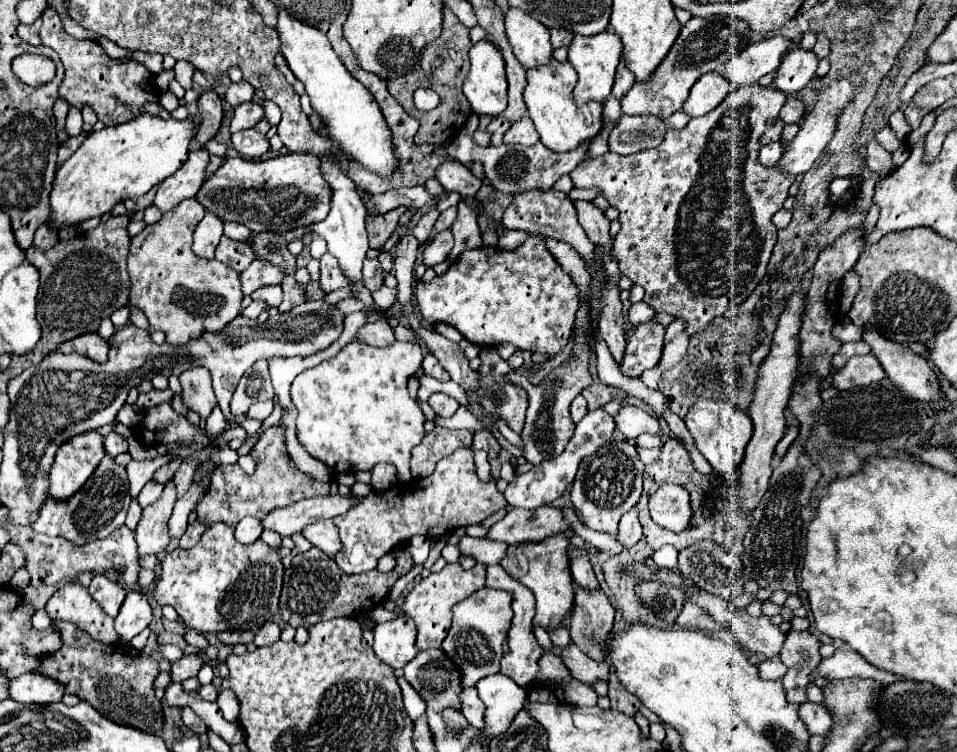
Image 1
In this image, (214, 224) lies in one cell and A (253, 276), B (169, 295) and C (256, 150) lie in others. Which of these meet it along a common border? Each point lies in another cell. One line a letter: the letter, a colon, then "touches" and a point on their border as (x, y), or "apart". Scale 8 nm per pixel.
A: apart
B: touches (192, 241)
C: apart

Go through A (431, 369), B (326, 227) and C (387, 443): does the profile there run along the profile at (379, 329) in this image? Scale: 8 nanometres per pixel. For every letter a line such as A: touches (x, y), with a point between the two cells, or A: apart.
A: apart
B: touches (376, 321)
C: touches (375, 346)

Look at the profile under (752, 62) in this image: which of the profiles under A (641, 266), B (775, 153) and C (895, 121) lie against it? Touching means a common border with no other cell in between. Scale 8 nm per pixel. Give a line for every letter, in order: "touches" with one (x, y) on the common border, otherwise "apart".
A: touches (745, 85)
B: apart
C: apart

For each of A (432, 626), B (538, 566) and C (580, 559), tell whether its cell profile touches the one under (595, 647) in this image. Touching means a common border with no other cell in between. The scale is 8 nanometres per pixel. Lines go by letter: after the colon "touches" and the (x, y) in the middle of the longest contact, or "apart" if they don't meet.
A: apart
B: touches (574, 600)
C: touches (585, 589)

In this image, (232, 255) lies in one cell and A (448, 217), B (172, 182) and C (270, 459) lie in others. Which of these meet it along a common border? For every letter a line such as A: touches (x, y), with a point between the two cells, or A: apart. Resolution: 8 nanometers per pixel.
A: apart
B: apart
C: apart

